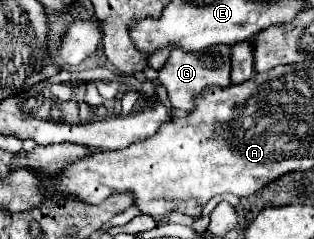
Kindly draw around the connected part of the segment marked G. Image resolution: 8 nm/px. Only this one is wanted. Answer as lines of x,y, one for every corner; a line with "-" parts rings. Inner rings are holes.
213,45
205,47
197,53
177,53
173,51
159,71
157,81
167,89
169,101
175,109
191,111
193,109
193,97
201,93
209,85
217,87
227,87
229,85
229,69
231,69
231,47
229,45

